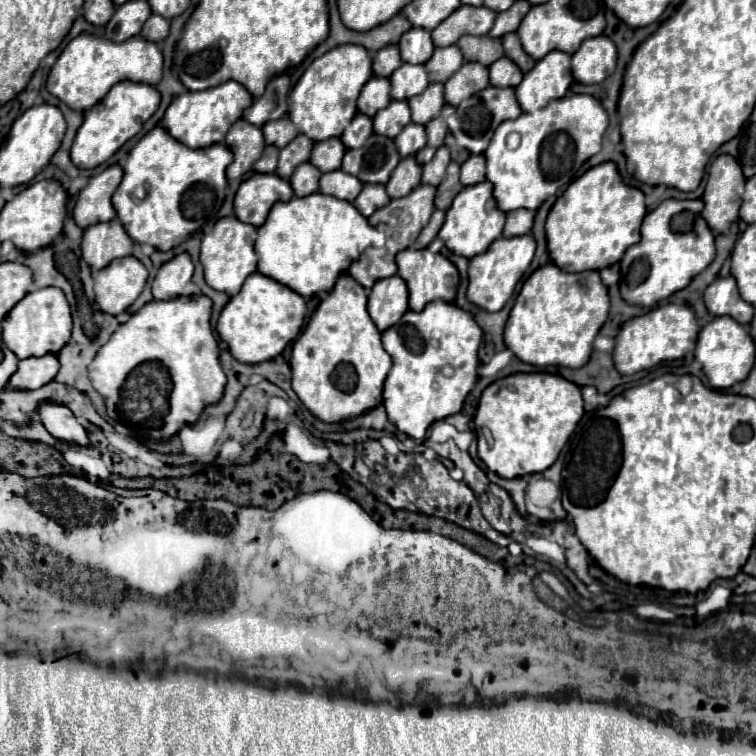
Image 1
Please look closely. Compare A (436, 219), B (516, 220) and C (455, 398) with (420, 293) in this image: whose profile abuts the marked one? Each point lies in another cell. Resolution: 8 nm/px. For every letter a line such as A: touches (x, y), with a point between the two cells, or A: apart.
A: touches (419, 249)
B: apart
C: touches (429, 302)

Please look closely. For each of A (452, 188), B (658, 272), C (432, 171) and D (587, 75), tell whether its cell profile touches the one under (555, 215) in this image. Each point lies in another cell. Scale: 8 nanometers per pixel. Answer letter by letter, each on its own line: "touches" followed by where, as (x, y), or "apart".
A: apart
B: touches (638, 239)
C: apart
D: apart

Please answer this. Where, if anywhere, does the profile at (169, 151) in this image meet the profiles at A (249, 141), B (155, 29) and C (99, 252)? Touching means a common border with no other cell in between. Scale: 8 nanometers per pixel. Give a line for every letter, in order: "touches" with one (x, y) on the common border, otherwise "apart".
A: touches (230, 163)
B: apart
C: touches (125, 229)

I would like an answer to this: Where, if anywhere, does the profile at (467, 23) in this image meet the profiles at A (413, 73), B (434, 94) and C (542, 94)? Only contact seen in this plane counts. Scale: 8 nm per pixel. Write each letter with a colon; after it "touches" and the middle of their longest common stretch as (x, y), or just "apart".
A: apart
B: apart
C: apart

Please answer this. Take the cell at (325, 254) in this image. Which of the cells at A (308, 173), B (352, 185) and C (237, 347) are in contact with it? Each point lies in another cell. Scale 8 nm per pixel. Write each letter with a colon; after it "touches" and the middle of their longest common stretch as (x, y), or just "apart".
A: touches (306, 195)
B: touches (335, 197)
C: touches (283, 284)

